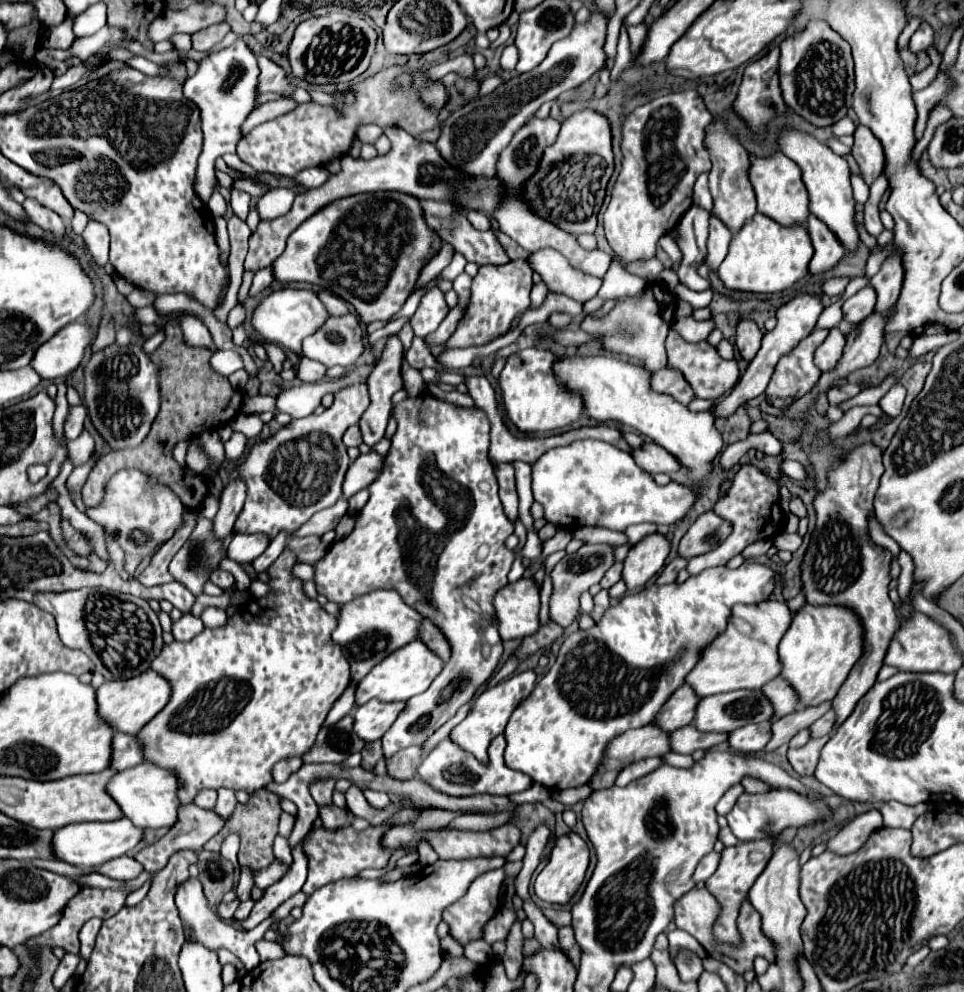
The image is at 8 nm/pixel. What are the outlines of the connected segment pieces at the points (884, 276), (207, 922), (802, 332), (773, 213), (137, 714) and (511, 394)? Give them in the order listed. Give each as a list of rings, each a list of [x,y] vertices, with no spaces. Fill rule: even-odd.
[[[890,256],[880,272],[870,278],[870,286],[876,290],[876,312],[890,312],[890,308],[896,304],[902,288],[902,266],[898,256]]]
[[[190,878],[188,882],[184,882],[184,884],[178,888],[178,892],[176,892],[176,906],[178,906],[178,912],[180,912],[182,924],[190,930],[188,942],[192,942],[192,944],[202,944],[202,946],[206,946],[206,948],[212,948],[212,952],[218,952],[220,948],[226,948],[226,950],[230,950],[232,954],[236,954],[236,956],[244,962],[246,970],[252,970],[254,966],[260,964],[260,956],[258,956],[258,952],[256,952],[256,948],[254,948],[254,942],[260,940],[266,930],[270,930],[270,926],[276,922],[274,916],[268,916],[268,918],[266,918],[264,922],[260,922],[254,930],[236,928],[232,922],[222,920],[222,918],[210,908],[210,904],[208,904],[208,900],[206,900],[206,896],[204,896],[204,892],[202,892],[202,884],[200,884],[198,878]]]
[[[810,294],[796,296],[796,298],[792,298],[788,304],[784,304],[782,308],[778,308],[778,312],[776,312],[776,318],[778,318],[776,328],[774,328],[772,332],[766,332],[766,334],[764,334],[764,338],[762,338],[762,348],[758,350],[756,358],[748,364],[748,370],[744,372],[744,376],[740,378],[740,382],[734,386],[734,390],[732,390],[728,396],[724,396],[724,398],[718,400],[718,404],[716,404],[716,416],[718,416],[718,418],[728,418],[738,406],[746,404],[750,398],[756,398],[756,396],[760,396],[760,394],[766,390],[768,380],[770,380],[770,376],[772,376],[772,372],[774,372],[774,368],[776,368],[776,364],[778,364],[778,360],[780,360],[782,356],[790,354],[792,348],[798,346],[798,344],[814,330],[818,318],[820,318],[820,314],[822,314],[822,310],[824,310],[824,308],[822,308],[822,304],[820,304],[820,298],[818,298],[818,296],[810,296]]]
[[[782,152],[772,154],[770,158],[754,158],[750,166],[750,182],[756,190],[758,198],[758,212],[776,220],[778,224],[790,226],[806,226],[806,218],[810,216],[810,196],[800,176],[798,164],[794,164]]]
[[[148,668],[146,672],[130,678],[130,680],[118,680],[118,682],[104,682],[96,690],[98,700],[98,712],[100,716],[114,726],[118,732],[126,734],[138,734],[168,702],[170,702],[170,682]]]
[[[526,348],[512,354],[500,372],[500,386],[506,394],[506,406],[512,406],[508,418],[520,432],[552,432],[570,426],[582,414],[582,400],[564,392],[552,376],[554,354],[542,348]]]

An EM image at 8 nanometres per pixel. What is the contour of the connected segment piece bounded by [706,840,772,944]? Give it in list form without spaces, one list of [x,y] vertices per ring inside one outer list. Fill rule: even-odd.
[[[752,840],[752,842],[738,842],[732,848],[724,848],[722,852],[722,860],[718,870],[714,872],[714,876],[710,876],[706,880],[706,888],[710,890],[710,894],[716,896],[716,900],[722,906],[722,914],[718,918],[718,924],[714,926],[714,936],[720,942],[728,942],[728,944],[740,944],[740,934],[736,928],[736,918],[738,918],[738,908],[742,904],[742,900],[748,898],[748,890],[752,888],[754,880],[762,874],[762,870],[766,868],[768,860],[772,856],[772,844],[766,840]]]

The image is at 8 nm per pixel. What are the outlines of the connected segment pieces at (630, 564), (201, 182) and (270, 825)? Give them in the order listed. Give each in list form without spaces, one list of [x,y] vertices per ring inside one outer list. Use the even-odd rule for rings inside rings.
[[[652,534],[646,540],[632,546],[622,570],[622,580],[626,582],[628,590],[632,592],[644,588],[646,582],[664,568],[668,552],[670,542],[662,534]]]
[[[243,39],[222,48],[218,52],[208,54],[198,62],[198,70],[192,78],[184,84],[184,96],[190,98],[202,114],[202,132],[204,132],[204,150],[198,160],[194,192],[206,204],[212,192],[218,188],[218,180],[214,176],[214,160],[226,152],[234,152],[240,140],[240,124],[246,116],[254,110],[254,102],[258,98],[256,84],[258,84],[258,64],[254,54],[248,50]],[[232,80],[232,84],[228,84]]]
[[[270,790],[254,792],[254,794],[250,796],[248,804],[236,804],[236,810],[234,810],[232,818],[228,820],[226,828],[222,828],[222,832],[218,832],[218,836],[210,838],[210,840],[204,844],[204,848],[206,848],[206,850],[212,850],[212,852],[218,852],[222,840],[224,840],[230,832],[236,832],[236,834],[240,836],[238,862],[240,862],[240,864],[246,864],[246,866],[252,866],[252,868],[268,868],[268,866],[274,862],[272,844],[274,844],[274,838],[276,838],[276,834],[278,834],[278,822],[280,822],[280,814],[282,814],[280,800],[282,800],[282,796],[278,796],[278,794],[270,792]]]

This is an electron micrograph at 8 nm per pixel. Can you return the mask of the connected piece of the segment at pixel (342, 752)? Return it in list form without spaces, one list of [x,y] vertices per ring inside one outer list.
[[[352,716],[342,718],[340,722],[336,722],[330,728],[322,728],[318,732],[318,740],[312,748],[312,752],[308,752],[302,760],[304,762],[314,762],[314,764],[322,764],[322,762],[344,762],[350,754],[354,752],[362,752],[364,742],[356,736],[356,732],[352,730]]]

